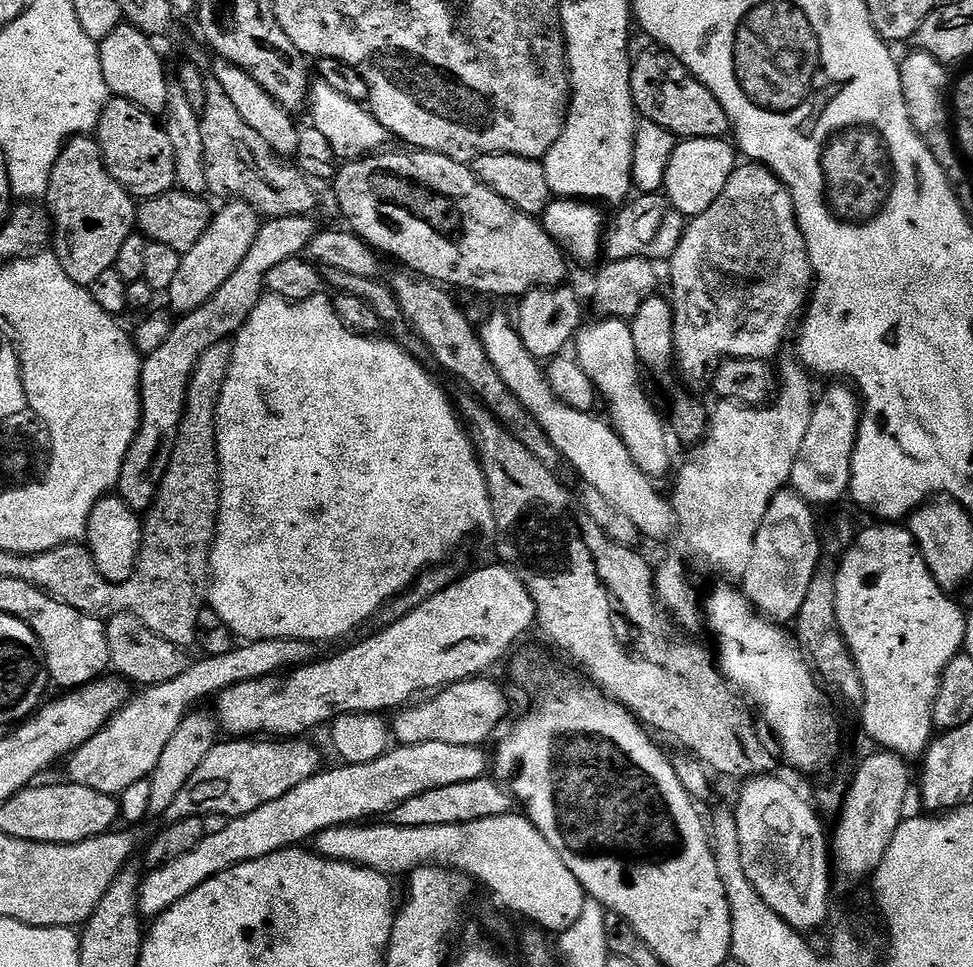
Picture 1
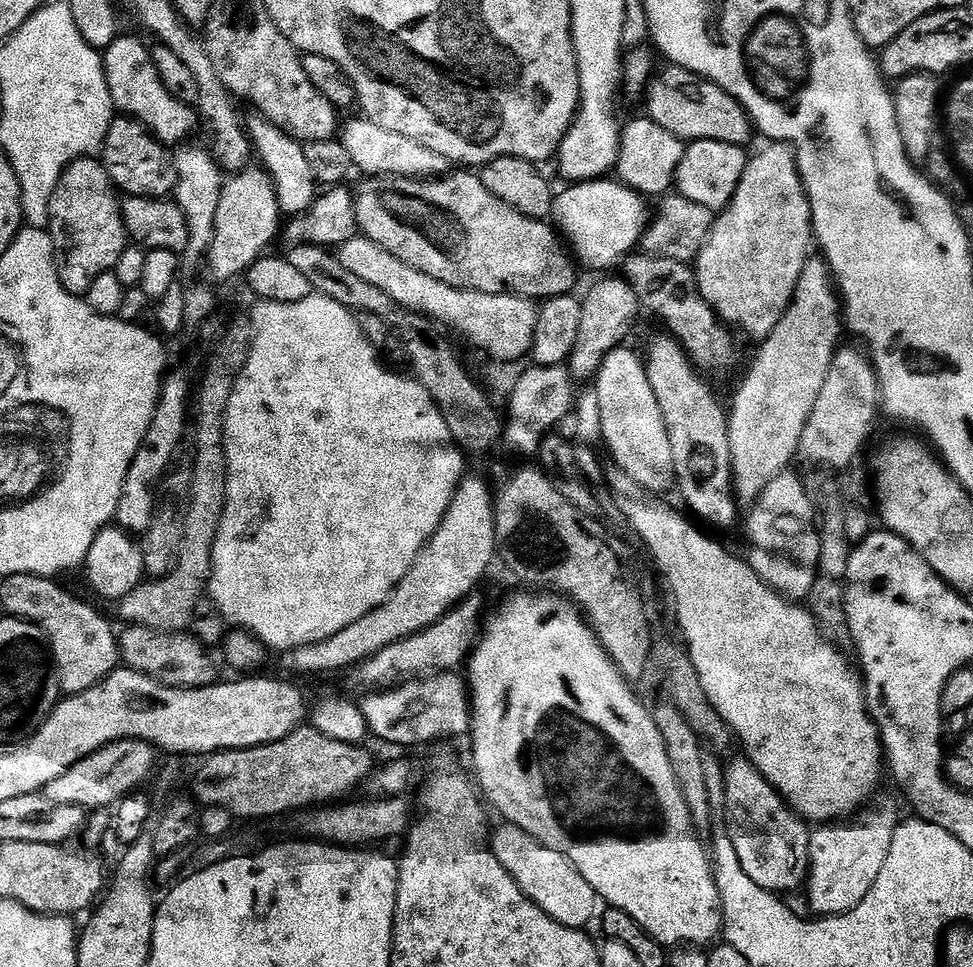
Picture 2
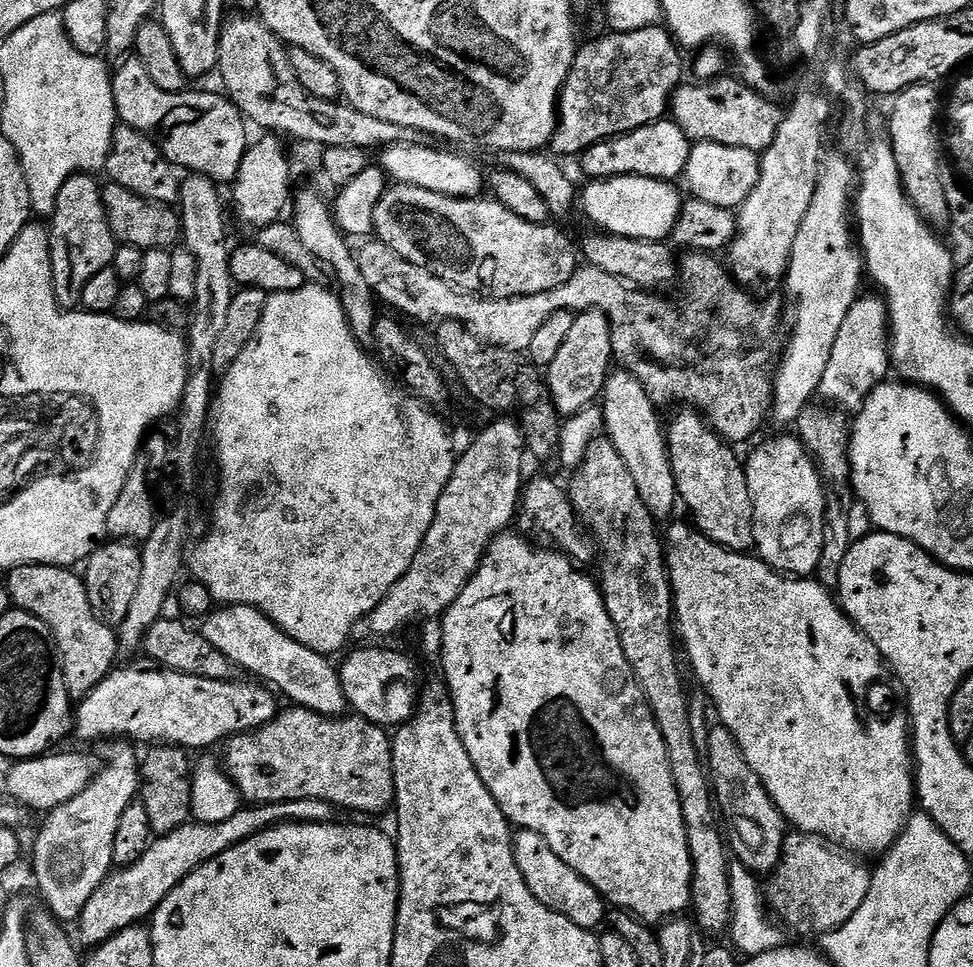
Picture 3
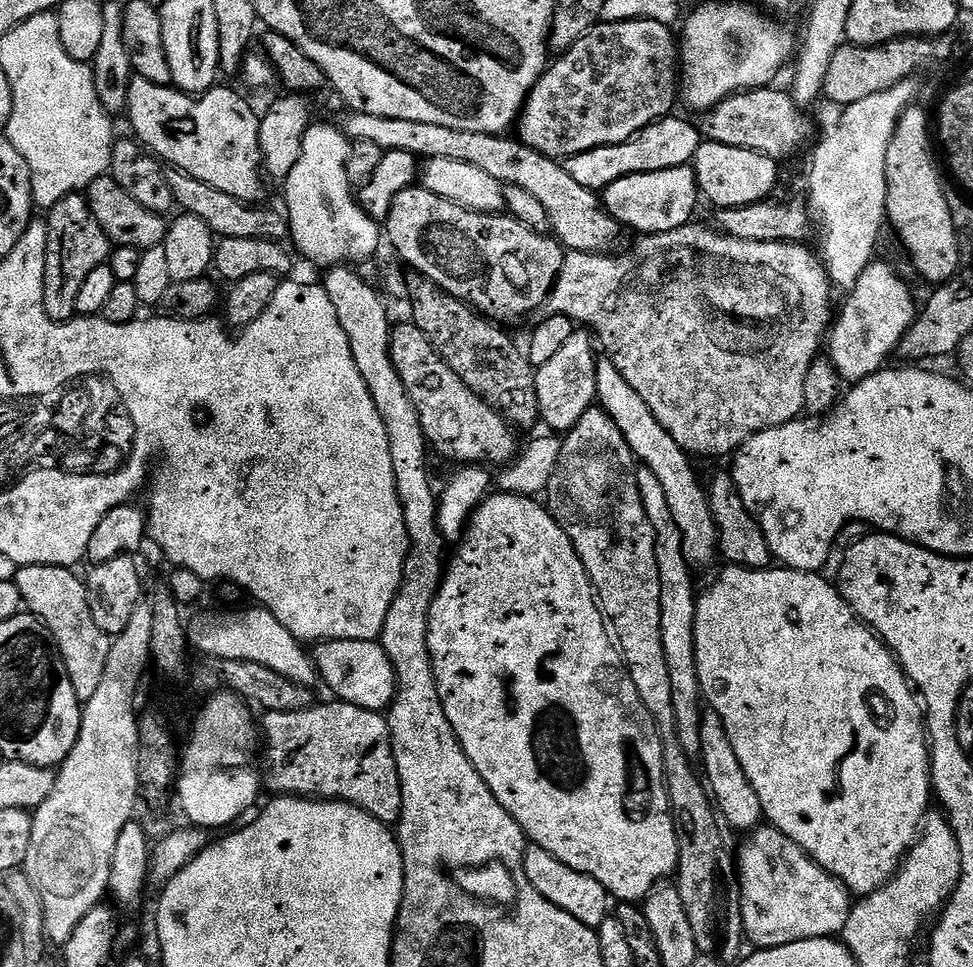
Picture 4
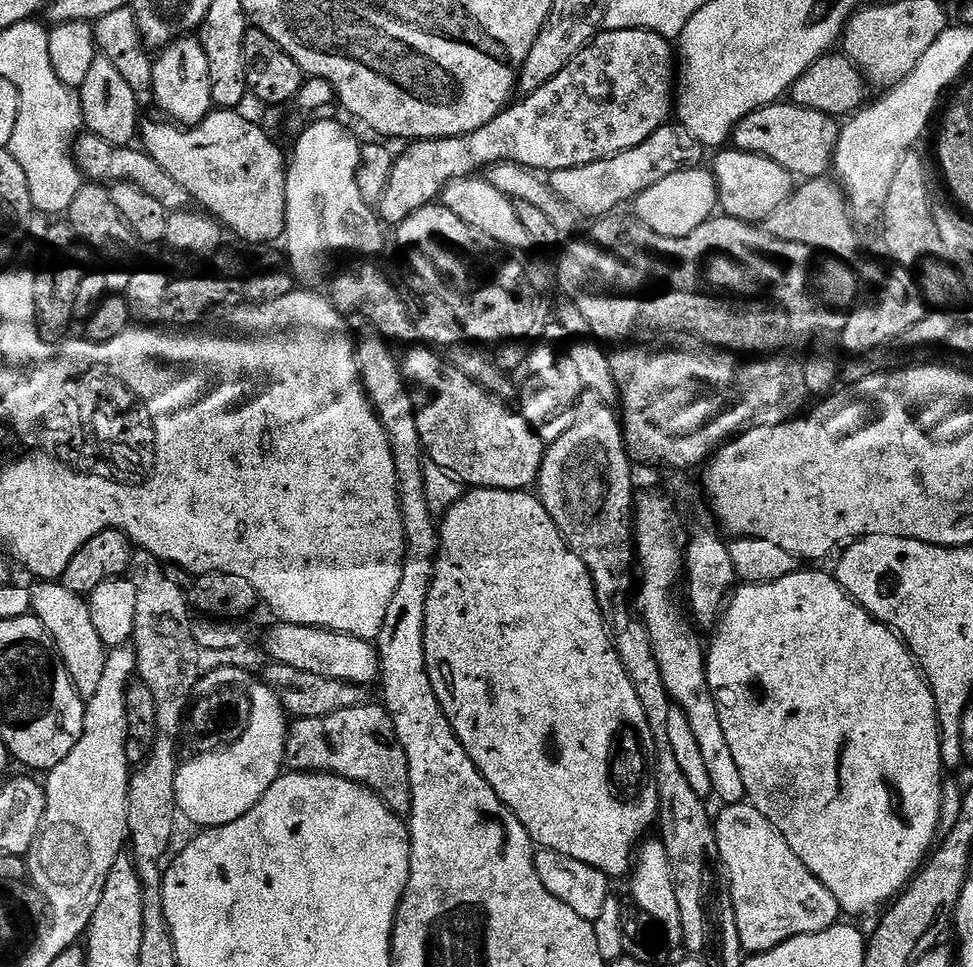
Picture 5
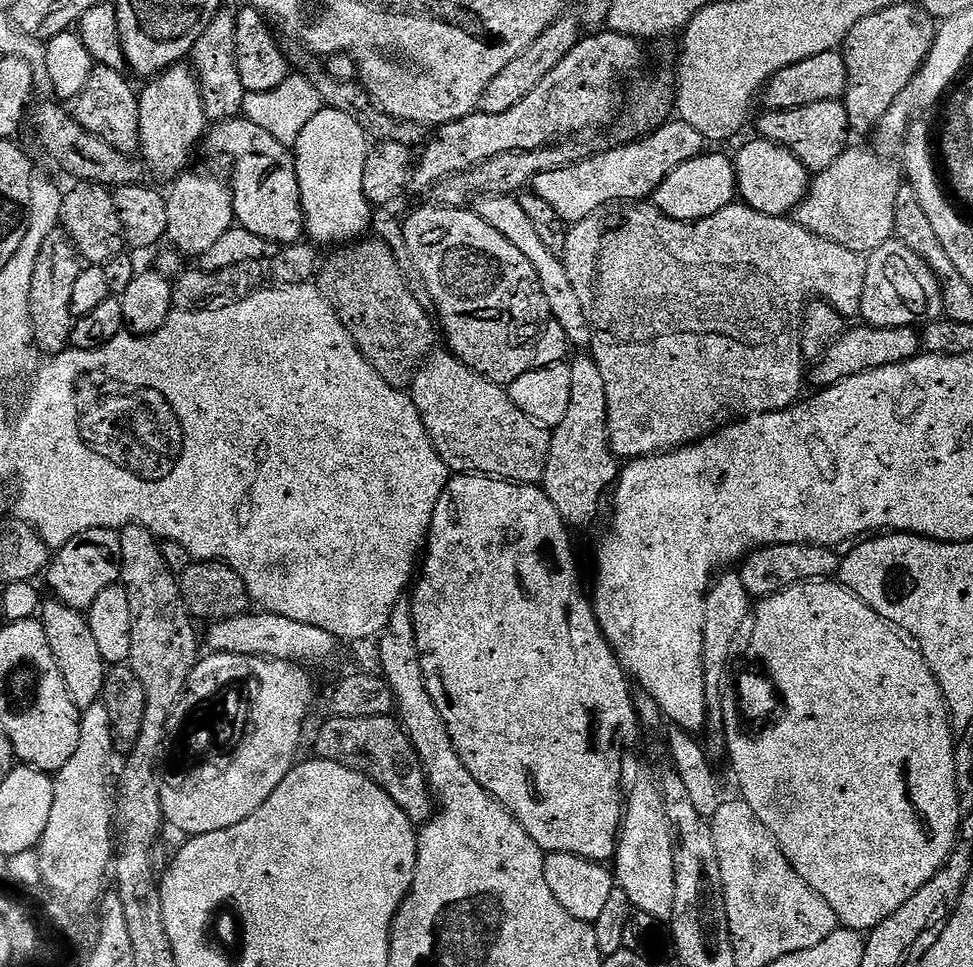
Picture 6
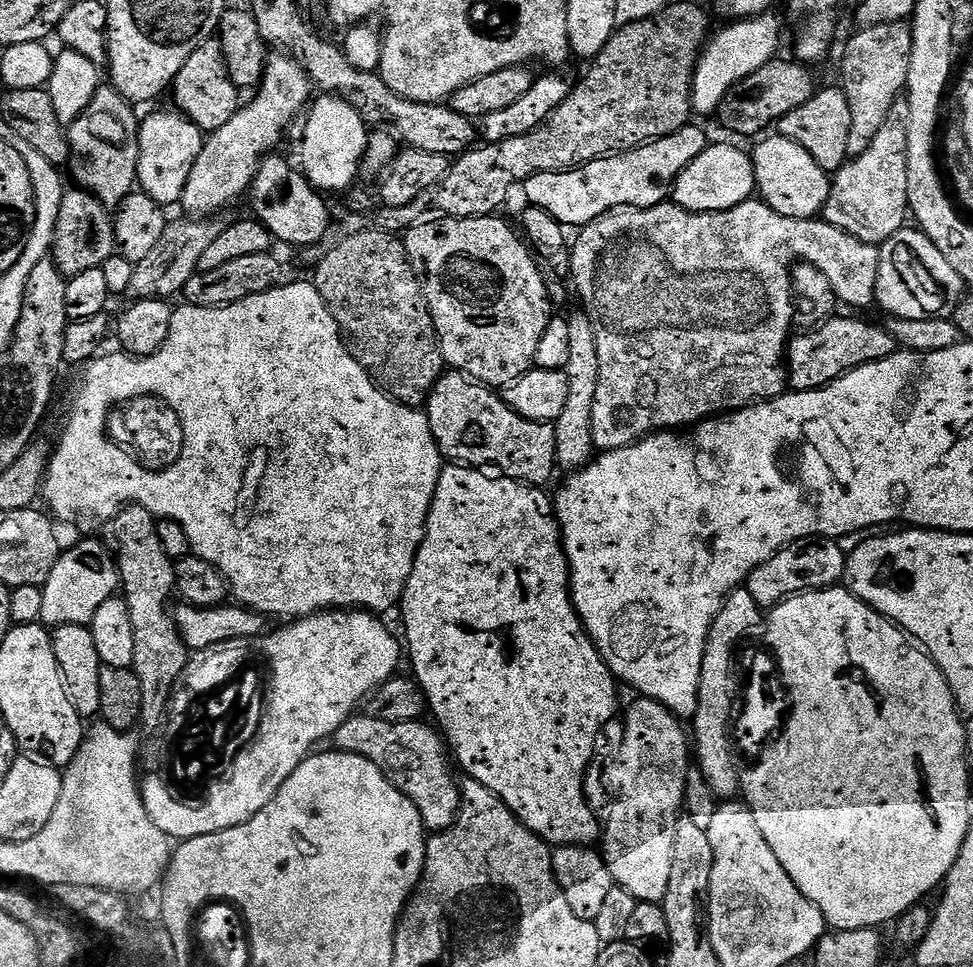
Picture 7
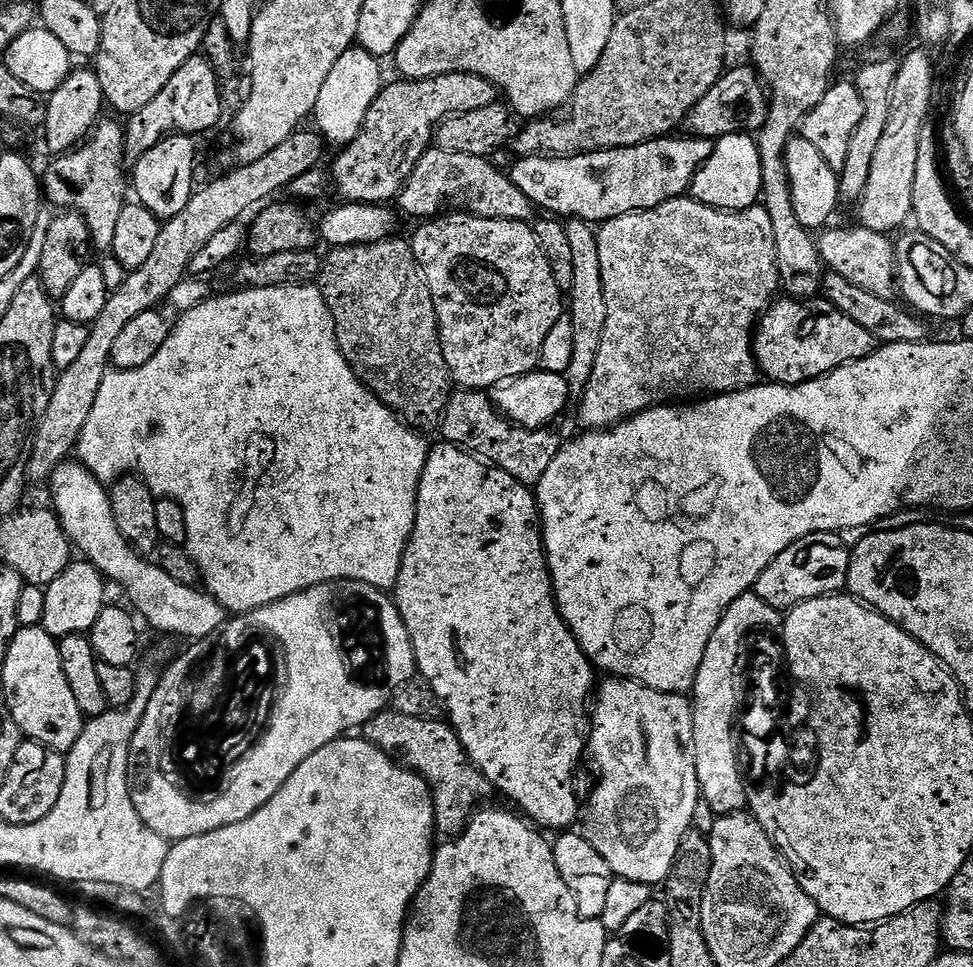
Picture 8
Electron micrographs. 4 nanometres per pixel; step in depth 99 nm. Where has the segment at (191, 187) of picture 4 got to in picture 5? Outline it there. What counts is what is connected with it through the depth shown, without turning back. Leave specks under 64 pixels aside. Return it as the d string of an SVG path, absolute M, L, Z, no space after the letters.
M80 134L74 143L74 157L81 172L92 182L127 182L146 190L170 214L181 209L187 209L190 204L188 191L167 170L162 170L154 158L144 151L143 147L132 144L115 144L106 142L106 138L91 134Z

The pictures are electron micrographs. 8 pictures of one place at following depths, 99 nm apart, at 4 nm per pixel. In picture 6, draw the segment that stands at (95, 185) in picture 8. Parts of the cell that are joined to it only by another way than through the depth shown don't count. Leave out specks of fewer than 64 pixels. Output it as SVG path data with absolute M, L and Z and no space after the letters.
M93 67L82 94L78 94L74 101L74 115L83 128L90 130L90 134L110 142L114 150L132 154L140 146L140 98L137 89L128 85L126 77L118 70Z

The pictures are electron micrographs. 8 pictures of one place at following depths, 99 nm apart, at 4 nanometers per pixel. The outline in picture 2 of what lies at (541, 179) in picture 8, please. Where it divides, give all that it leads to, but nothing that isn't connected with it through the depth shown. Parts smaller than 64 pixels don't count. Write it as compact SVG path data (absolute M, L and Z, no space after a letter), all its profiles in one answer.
M650 118L643 119L632 120L628 125L623 125L614 172L619 182L640 193L642 197L660 198L673 187L686 144L674 134L670 134L670 130L658 126L658 122Z

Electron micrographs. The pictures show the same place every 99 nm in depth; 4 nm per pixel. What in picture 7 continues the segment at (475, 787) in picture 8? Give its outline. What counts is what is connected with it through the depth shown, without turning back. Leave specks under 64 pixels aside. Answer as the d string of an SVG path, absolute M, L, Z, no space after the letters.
M353 714L349 720L338 726L334 737L335 747L341 752L365 756L396 789L422 814L422 822L429 833L445 832L460 812L462 788L447 768L450 756L446 751L446 741L431 723L420 720L406 723L382 722L367 714Z

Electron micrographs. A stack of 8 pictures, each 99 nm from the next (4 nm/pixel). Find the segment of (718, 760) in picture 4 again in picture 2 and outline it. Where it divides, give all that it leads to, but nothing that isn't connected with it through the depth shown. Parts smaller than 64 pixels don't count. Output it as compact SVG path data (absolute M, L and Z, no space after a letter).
M739 758L740 760L732 760L729 764L726 764L724 768L724 798L722 801L722 807L724 807L724 820L728 823L726 828L726 834L732 839L732 845L734 850L738 852L738 862L742 864L742 870L746 874L746 878L750 878L750 882L757 885L766 892L772 892L775 894L785 894L784 892L796 892L805 887L808 878L808 838L810 835L810 828L807 823L801 817L797 816L788 806L788 801L780 795L779 792L773 788L772 783L761 774L756 767L753 766L751 760L747 758Z

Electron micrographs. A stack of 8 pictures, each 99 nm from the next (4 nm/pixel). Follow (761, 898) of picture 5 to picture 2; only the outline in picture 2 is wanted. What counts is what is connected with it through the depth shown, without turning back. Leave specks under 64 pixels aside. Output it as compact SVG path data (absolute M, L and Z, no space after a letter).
M884 804L880 812L866 813L864 824L848 823L852 822L821 823L811 829L808 838L806 893L809 906L820 918L846 914L854 910L866 894L870 894L870 886L874 886L890 854L890 842L894 842L898 817L890 805Z

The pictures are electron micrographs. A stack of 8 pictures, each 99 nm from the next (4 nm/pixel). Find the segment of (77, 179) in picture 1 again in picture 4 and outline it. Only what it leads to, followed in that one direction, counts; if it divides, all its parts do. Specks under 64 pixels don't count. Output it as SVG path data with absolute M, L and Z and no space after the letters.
M73 194L58 201L47 213L48 245L44 261L44 309L51 320L63 322L76 316L78 289L86 282L86 274L109 263L110 245L106 234L94 218L87 199Z

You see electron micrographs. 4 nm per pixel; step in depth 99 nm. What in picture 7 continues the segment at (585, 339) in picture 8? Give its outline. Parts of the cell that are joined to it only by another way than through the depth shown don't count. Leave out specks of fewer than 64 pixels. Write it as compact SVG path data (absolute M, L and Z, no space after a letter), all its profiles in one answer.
M577 310L573 316L567 317L567 321L570 326L570 358L562 369L566 374L566 407L562 409L562 414L558 414L558 418L554 422L556 426L556 463L561 469L575 470L584 467L594 456L590 414L594 414L594 393L598 391L598 342L594 338L594 326L590 322L587 312Z

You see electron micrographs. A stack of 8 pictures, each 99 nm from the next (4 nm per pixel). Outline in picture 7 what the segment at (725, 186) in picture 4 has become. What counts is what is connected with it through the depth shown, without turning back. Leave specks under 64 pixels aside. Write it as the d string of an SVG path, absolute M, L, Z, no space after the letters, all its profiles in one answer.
M779 134L772 135L764 138L769 140L761 139L756 152L751 153L759 199L768 204L770 210L786 218L817 219L830 198L832 181L829 173L824 172L822 166L818 166L818 162L814 162L814 158L810 158L802 146L798 146L798 142Z

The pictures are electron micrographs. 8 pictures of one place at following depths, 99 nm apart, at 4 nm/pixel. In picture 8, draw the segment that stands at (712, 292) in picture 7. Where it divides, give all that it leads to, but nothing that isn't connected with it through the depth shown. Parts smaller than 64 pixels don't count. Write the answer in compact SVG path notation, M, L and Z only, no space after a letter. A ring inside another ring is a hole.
M691 198L668 200L657 208L631 212L603 221L599 225L596 241L598 258L602 261L602 286L606 294L606 330L602 330L602 346L598 346L598 362L594 362L594 374L590 374L590 382L586 384L584 394L578 400L581 429L603 430L613 424L621 424L623 420L637 416L647 408L676 402L681 398L707 398L720 396L723 392L741 392L742 389L753 387L757 383L758 369L756 356L752 353L752 337L758 318L763 317L764 311L777 299L782 288L774 248L774 226L770 222L770 214L766 214L763 206L743 208L741 212L725 212L700 204ZM829 227L819 233L821 260L831 271L842 274L842 278L846 278L848 282L854 282L854 286L862 286L862 290L870 290L870 294L878 294L878 298L883 300L893 299L894 289L898 284L896 249L893 241L885 233L875 232L869 228L836 227Z

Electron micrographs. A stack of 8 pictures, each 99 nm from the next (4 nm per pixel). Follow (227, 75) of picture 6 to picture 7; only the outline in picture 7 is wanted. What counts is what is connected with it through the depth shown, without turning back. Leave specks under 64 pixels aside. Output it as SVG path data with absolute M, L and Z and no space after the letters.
M216 38L202 42L202 46L198 46L190 58L186 58L186 66L178 70L170 92L170 96L176 99L175 111L197 124L206 134L221 129L239 111L238 94L239 88L234 86L226 70L222 46Z

